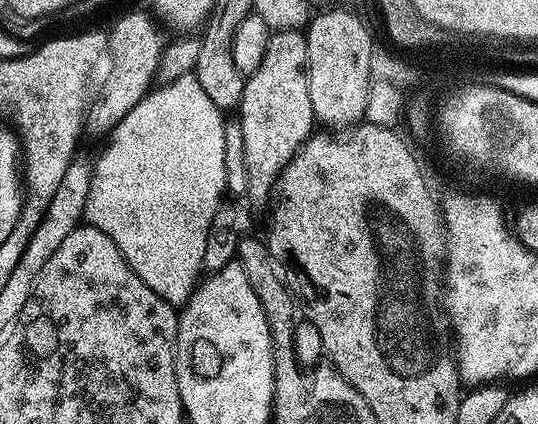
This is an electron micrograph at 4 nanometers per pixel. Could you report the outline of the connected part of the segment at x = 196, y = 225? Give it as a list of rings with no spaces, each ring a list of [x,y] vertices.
[[[194,75],[180,77],[170,85],[147,92],[140,103],[132,106],[109,133],[111,144],[92,164],[85,223],[96,230],[104,230],[140,279],[160,294],[160,298],[175,306],[188,303],[200,283],[204,272],[204,241],[208,239],[212,218],[223,203],[222,192],[227,191],[224,174],[227,121],[222,120],[222,116],[223,109],[208,98],[204,86],[200,86]]]

